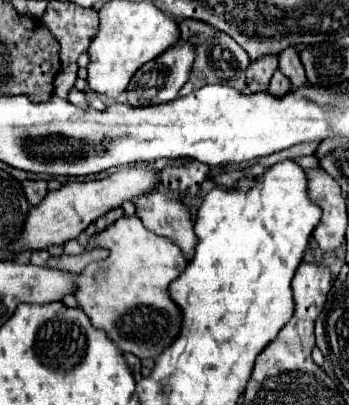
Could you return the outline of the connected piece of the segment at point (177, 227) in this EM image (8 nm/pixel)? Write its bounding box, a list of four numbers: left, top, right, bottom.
[136,191,196,261]

